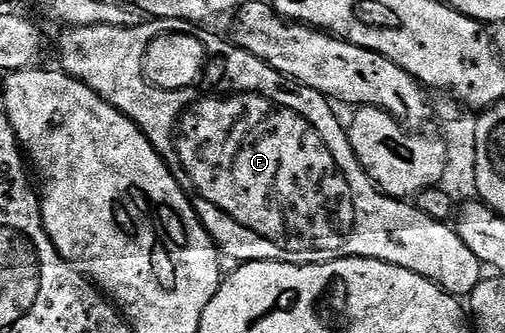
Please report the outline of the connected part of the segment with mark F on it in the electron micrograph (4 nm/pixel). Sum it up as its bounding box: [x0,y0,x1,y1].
[59,19,481,297]

